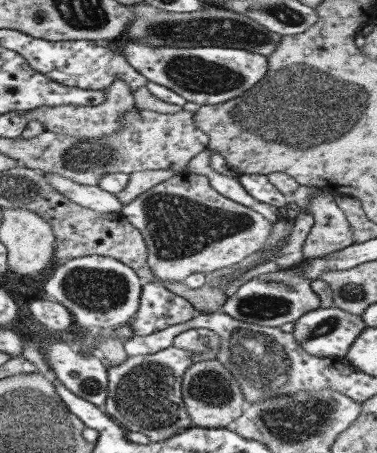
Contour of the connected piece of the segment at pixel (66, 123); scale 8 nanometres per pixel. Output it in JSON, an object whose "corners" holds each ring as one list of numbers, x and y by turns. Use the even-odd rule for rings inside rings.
{"corners":[[116,79,111,87,105,91,105,101,102,104,92,106,80,105,58,105,39,106,30,110,30,117,40,121,47,131,62,133,63,135,74,135,75,137,94,137,99,139,106,135,113,135,124,126,124,113,134,107,133,94,129,86,122,80]]}

